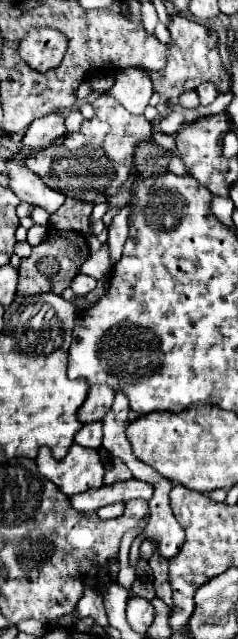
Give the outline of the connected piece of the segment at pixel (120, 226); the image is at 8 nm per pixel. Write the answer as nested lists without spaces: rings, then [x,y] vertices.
[[[122,208],[118,216],[114,216],[110,224],[108,234],[108,246],[110,246],[110,270],[118,264],[118,258],[122,258],[122,246],[128,238],[128,208]]]

